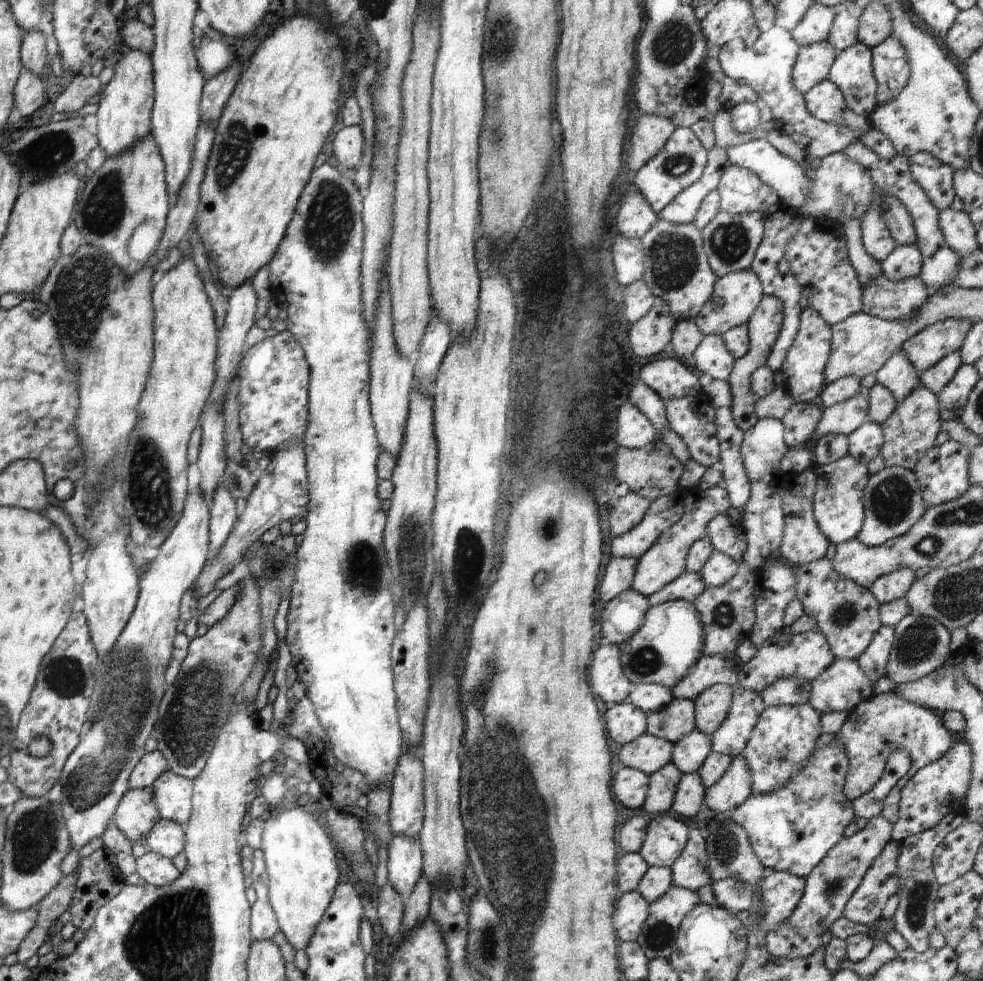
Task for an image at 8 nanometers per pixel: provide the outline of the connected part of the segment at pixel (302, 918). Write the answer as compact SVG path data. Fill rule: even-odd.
M300 806L291 809L276 808L263 821L262 852L264 855L269 884L269 903L276 914L280 931L295 950L306 950L311 936L314 936L324 912L328 908L336 886L340 883L340 869L336 853L338 848L330 840L321 820L312 810Z

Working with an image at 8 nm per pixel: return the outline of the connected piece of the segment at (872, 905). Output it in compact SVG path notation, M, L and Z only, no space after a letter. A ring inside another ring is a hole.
M888 841L876 856L842 912L846 920L870 926L882 917L888 898L898 890L898 844L900 841Z

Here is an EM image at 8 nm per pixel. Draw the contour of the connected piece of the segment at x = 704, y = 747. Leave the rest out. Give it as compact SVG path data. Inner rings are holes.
M694 729L674 745L672 762L680 769L681 774L692 774L702 768L711 751L710 736Z

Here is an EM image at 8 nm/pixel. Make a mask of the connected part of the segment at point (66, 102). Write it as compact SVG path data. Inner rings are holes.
M76 75L72 82L63 85L61 93L53 105L53 112L66 113L69 118L76 118L88 98L103 90L100 78L94 75Z

